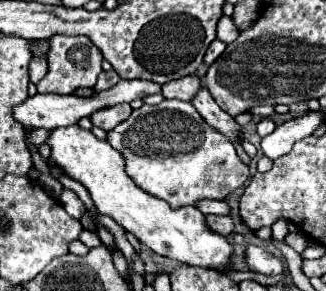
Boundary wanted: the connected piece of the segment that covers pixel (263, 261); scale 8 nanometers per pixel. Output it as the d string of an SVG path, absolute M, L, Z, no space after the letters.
M257 245L247 247L245 263L247 263L249 271L261 273L261 275L279 275L283 271L283 263L277 257L263 251L261 247L257 247Z

